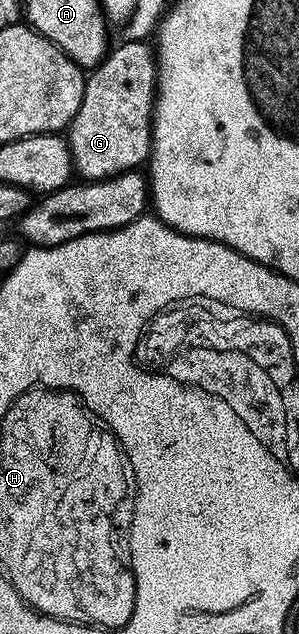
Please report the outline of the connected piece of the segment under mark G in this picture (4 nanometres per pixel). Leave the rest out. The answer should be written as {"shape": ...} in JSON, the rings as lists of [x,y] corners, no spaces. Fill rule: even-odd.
{"shape":[[[124,40],[120,44],[121,46],[113,45],[104,61],[87,75],[82,104],[78,108],[71,126],[66,131],[66,141],[68,150],[72,154],[75,173],[80,174],[81,179],[90,182],[99,182],[101,178],[113,178],[116,174],[143,167],[147,163],[148,155],[152,152],[152,103],[156,101],[156,56],[153,47],[147,41],[130,42]]]}

